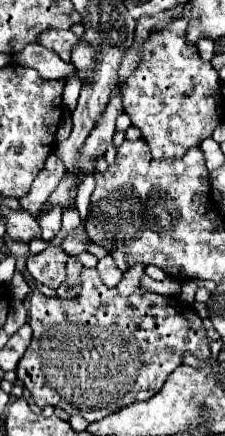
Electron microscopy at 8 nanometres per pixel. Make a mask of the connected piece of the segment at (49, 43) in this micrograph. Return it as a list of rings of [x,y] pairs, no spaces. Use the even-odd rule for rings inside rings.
[[[51,29],[51,31],[43,31],[37,37],[37,43],[43,45],[43,47],[53,49],[63,61],[69,61],[69,49],[75,47],[79,43],[79,39],[73,35],[73,31],[57,31],[57,29]]]

